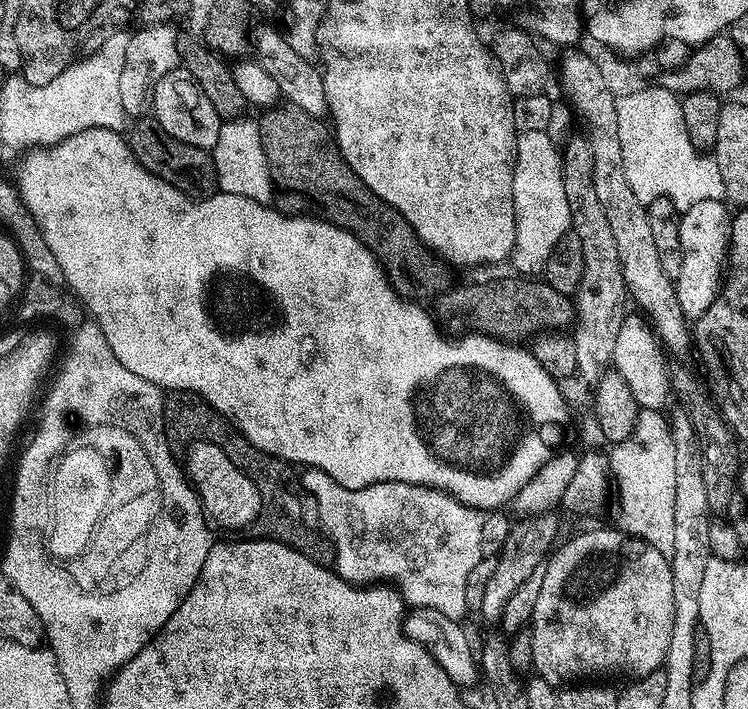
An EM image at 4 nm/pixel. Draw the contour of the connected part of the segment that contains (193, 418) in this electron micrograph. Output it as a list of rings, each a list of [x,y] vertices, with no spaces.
[[[172,392],[165,399],[164,422],[164,432],[173,450],[179,449],[179,444],[188,446],[201,440],[217,444],[226,454],[226,458],[230,458],[230,462],[234,462],[234,466],[238,466],[238,470],[242,470],[242,474],[246,474],[246,478],[250,478],[254,486],[258,486],[258,528],[264,531],[261,533],[267,539],[282,542],[306,554],[306,558],[325,566],[335,561],[336,551],[332,548],[332,540],[320,525],[318,506],[312,495],[304,489],[303,479],[298,475],[297,469],[287,460],[266,454],[266,450],[258,450],[258,446],[251,444],[224,415],[211,408],[201,396],[193,392]]]

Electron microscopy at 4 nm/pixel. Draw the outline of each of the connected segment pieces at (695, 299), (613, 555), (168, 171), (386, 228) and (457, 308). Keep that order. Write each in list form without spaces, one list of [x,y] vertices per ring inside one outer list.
[[[718,200],[694,202],[694,206],[683,209],[679,217],[680,249],[682,250],[682,270],[674,277],[678,306],[682,306],[685,320],[695,322],[706,310],[710,310],[710,302],[720,292],[722,281],[726,275],[726,259],[728,245],[732,234],[730,212]]]
[[[616,526],[592,528],[589,532],[580,532],[573,540],[562,544],[551,553],[546,563],[546,578],[542,582],[542,591],[538,593],[538,603],[534,606],[534,614],[530,621],[532,668],[535,675],[553,686],[572,686],[577,682],[591,681],[588,680],[591,676],[616,676],[621,672],[624,676],[632,676],[628,678],[639,678],[661,671],[666,658],[666,646],[670,646],[670,630],[674,630],[674,578],[669,557],[654,550],[654,546],[639,540],[637,536],[629,536],[627,532],[620,531]]]
[[[140,118],[133,124],[136,125],[133,126],[132,133],[127,133],[126,136],[128,147],[138,163],[150,174],[162,178],[162,182],[170,182],[170,186],[189,198],[203,198],[217,191],[216,171],[209,149],[178,142],[178,138],[162,130],[155,118]]]
[[[273,106],[261,116],[264,117],[259,117],[258,123],[262,134],[262,150],[266,150],[266,166],[270,166],[273,185],[279,191],[281,188],[292,196],[300,196],[305,213],[315,214],[319,219],[326,220],[339,228],[345,228],[347,232],[359,238],[376,255],[376,261],[384,268],[389,284],[399,296],[403,296],[409,302],[423,301],[423,296],[435,297],[441,291],[440,283],[444,280],[445,269],[421,244],[416,232],[402,218],[402,214],[398,214],[386,202],[382,202],[382,198],[375,196],[360,181],[358,174],[350,170],[350,166],[342,158],[340,147],[336,145],[331,127],[323,119],[291,106]]]
[[[511,274],[512,276],[504,276],[501,280],[488,280],[485,284],[464,284],[461,288],[452,288],[447,292],[447,290],[441,291],[437,297],[436,302],[438,302],[440,308],[444,312],[465,312],[460,315],[457,319],[451,320],[450,324],[452,327],[456,328],[466,328],[462,330],[471,330],[473,333],[479,334],[481,336],[495,336],[505,342],[528,342],[533,338],[540,336],[541,334],[556,334],[561,330],[568,330],[573,327],[574,324],[574,300],[571,296],[563,296],[558,294],[558,290],[554,290],[550,285],[544,283],[543,279],[540,278],[521,278],[519,275]]]

